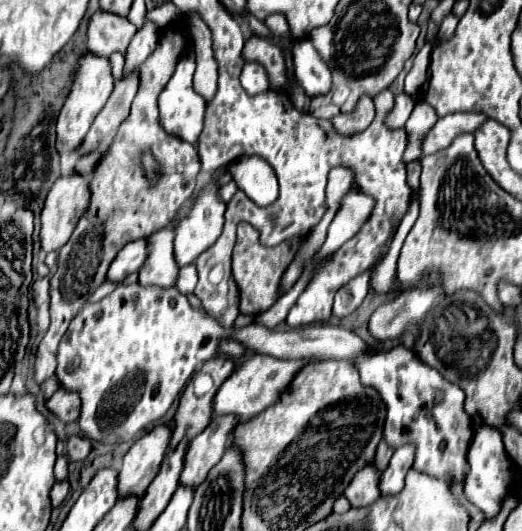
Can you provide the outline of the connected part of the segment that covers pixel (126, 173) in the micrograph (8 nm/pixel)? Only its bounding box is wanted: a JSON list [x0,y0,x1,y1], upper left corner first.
[35,17,201,384]

